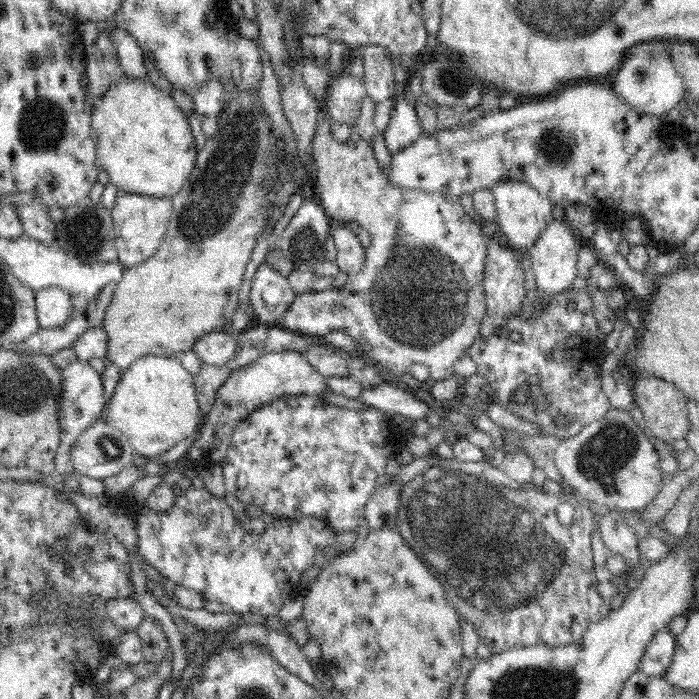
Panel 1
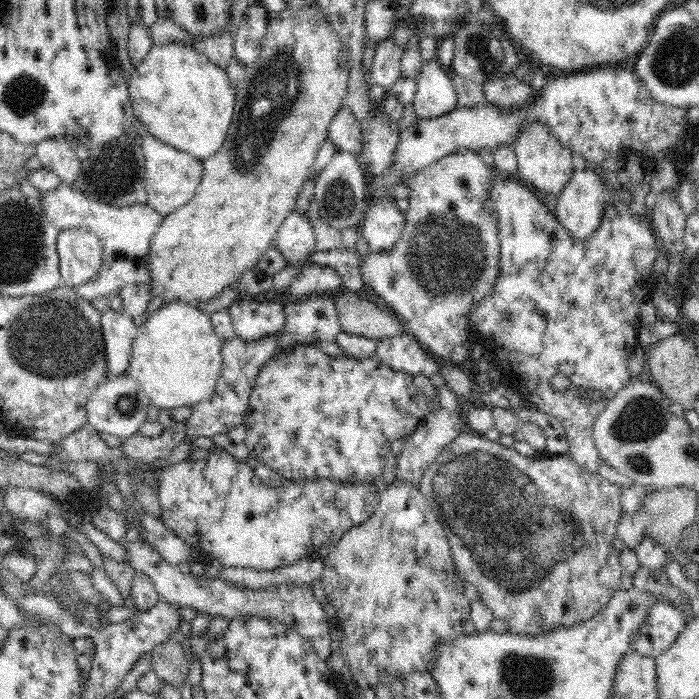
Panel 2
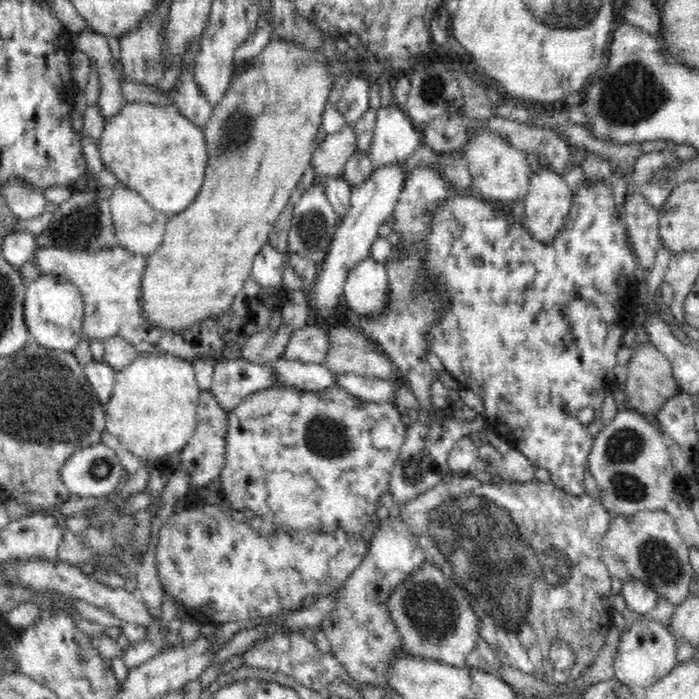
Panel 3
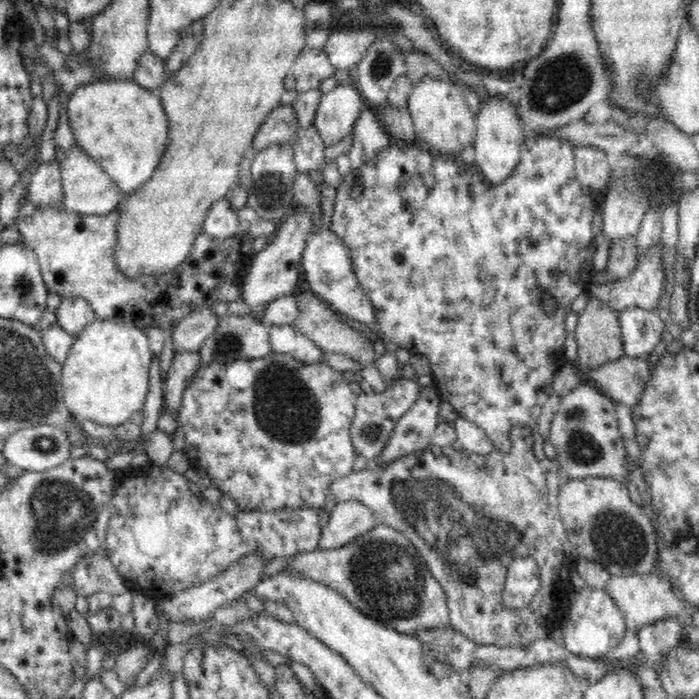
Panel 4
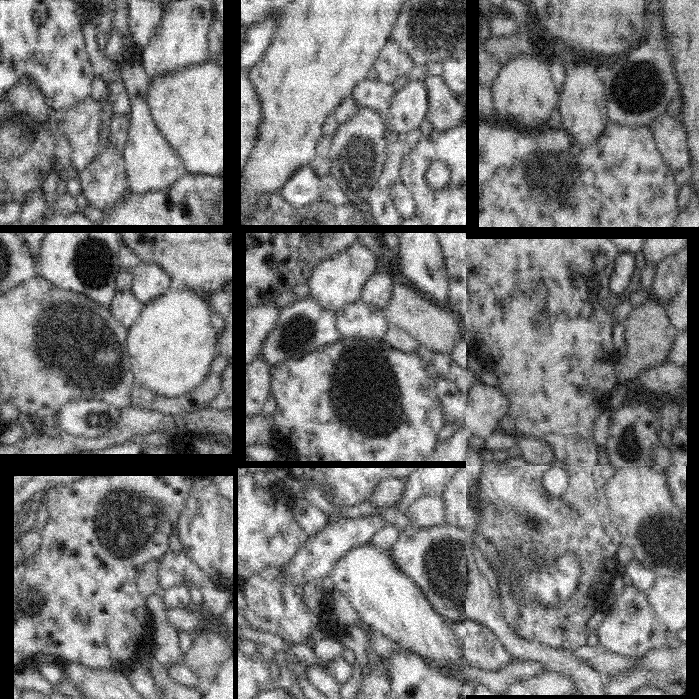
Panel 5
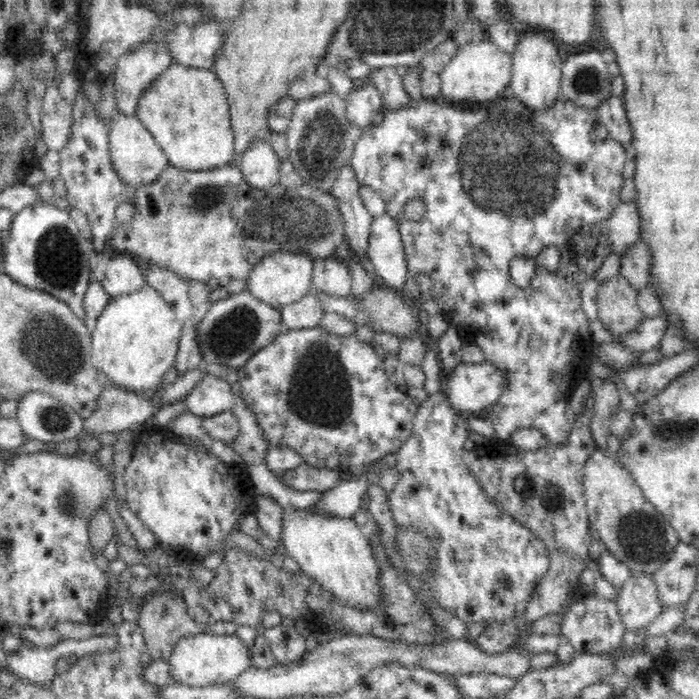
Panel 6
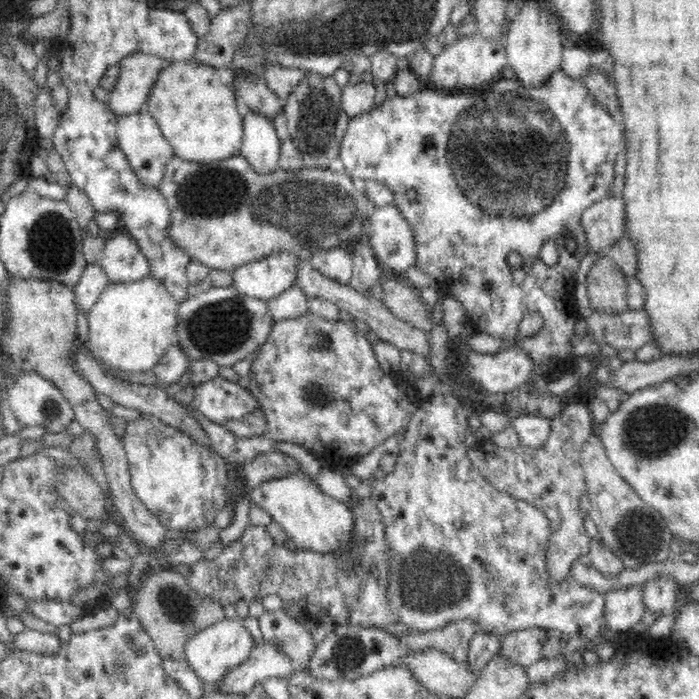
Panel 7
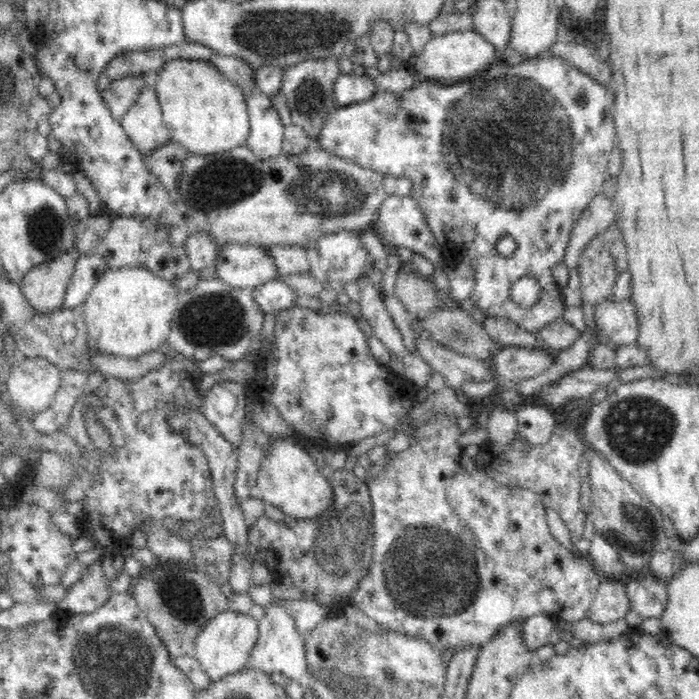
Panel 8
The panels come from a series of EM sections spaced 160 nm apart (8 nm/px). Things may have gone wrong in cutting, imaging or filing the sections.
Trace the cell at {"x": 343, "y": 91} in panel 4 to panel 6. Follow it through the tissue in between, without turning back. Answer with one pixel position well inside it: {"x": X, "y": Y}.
{"x": 361, "y": 104}

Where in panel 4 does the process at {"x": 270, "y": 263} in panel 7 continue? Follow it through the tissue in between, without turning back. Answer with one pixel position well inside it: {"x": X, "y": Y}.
{"x": 274, "y": 273}

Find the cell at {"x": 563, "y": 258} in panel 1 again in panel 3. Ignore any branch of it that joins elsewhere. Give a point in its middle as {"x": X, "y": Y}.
{"x": 549, "y": 202}

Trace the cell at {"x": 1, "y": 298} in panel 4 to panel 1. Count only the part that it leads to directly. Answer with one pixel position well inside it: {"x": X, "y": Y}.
{"x": 54, "y": 307}

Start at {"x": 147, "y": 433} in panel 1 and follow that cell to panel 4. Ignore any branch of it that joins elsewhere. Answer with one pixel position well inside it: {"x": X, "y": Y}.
{"x": 106, "y": 378}

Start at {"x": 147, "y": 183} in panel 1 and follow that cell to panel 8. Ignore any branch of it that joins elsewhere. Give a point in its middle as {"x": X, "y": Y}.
{"x": 207, "y": 113}

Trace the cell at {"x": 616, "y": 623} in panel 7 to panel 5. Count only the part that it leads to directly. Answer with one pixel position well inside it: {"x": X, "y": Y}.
{"x": 676, "y": 602}

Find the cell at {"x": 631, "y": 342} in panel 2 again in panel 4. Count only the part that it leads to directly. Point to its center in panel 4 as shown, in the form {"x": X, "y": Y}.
{"x": 455, "y": 267}

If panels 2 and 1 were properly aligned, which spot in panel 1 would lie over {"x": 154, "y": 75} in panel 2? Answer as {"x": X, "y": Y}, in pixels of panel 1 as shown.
{"x": 118, "y": 111}

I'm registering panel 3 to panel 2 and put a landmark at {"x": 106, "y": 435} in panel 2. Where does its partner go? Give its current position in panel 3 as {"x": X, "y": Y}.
{"x": 92, "y": 501}

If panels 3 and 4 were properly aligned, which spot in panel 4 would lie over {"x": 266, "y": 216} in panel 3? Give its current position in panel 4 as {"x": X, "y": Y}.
{"x": 221, "y": 195}

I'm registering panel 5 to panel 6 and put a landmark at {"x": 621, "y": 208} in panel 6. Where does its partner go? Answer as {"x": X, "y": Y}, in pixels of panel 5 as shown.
{"x": 666, "y": 206}

